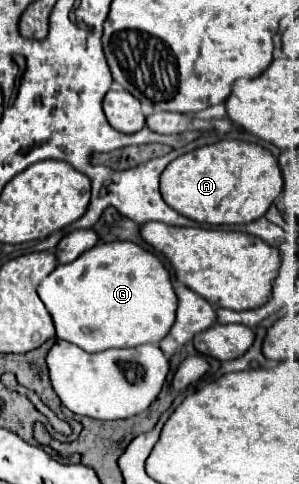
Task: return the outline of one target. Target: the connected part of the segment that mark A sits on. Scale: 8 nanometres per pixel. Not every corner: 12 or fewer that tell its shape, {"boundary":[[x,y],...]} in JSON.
{"boundary":[[221,139],[171,161],[165,203],[243,225],[283,191],[261,145]]}

